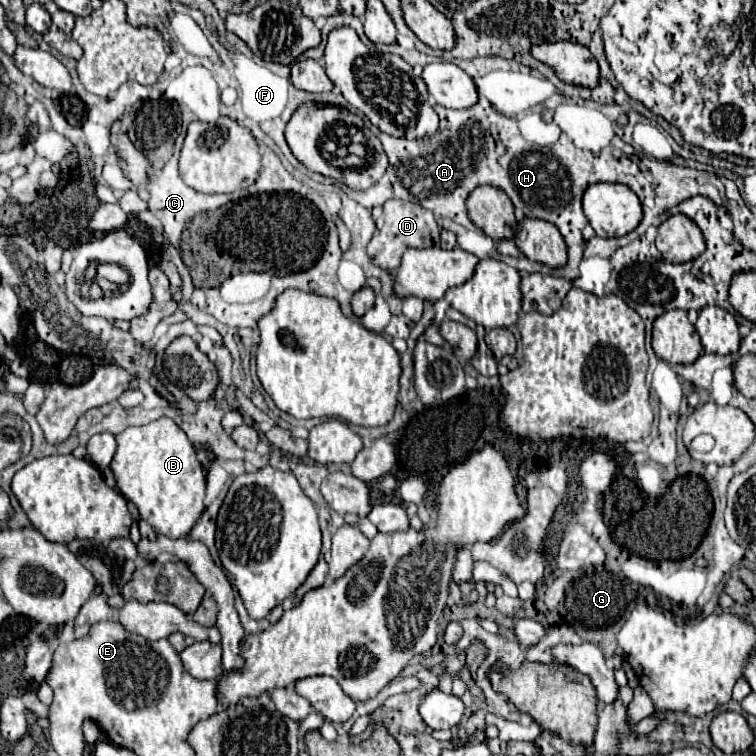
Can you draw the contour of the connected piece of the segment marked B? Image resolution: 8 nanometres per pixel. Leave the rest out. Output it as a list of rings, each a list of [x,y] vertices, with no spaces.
[[[163,416],[151,424],[145,424],[145,426],[127,428],[121,434],[117,434],[117,452],[115,452],[109,468],[115,476],[117,490],[137,506],[141,520],[145,520],[149,526],[153,526],[159,534],[163,534],[167,538],[187,536],[205,510],[205,504],[203,504],[205,474],[203,474],[203,466],[197,458],[197,450],[191,444],[191,440],[187,438],[187,434],[167,416]]]

